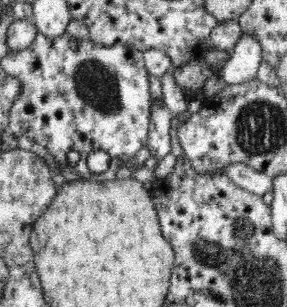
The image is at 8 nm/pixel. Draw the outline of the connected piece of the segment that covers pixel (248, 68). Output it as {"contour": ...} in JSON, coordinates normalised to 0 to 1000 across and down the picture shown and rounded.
{"contour":[[[847,114],[808,163],[774,225],[787,277],[857,274],[895,254],[913,189],[902,134],[875,114]]]}

